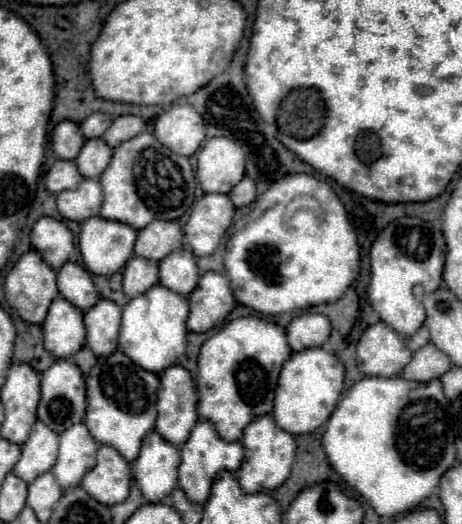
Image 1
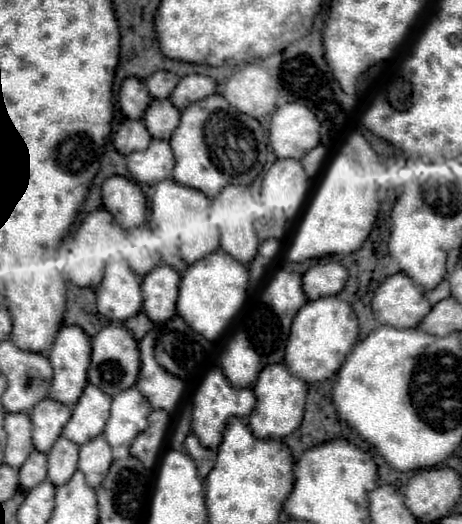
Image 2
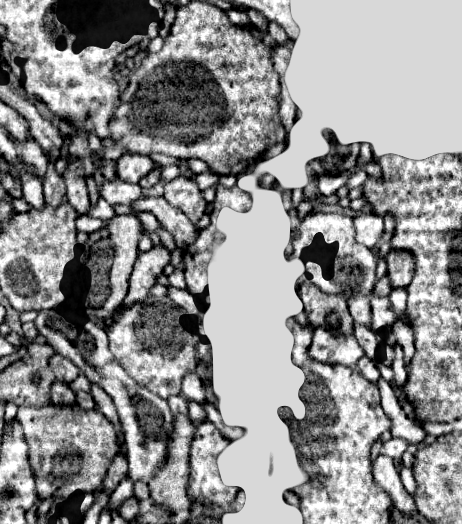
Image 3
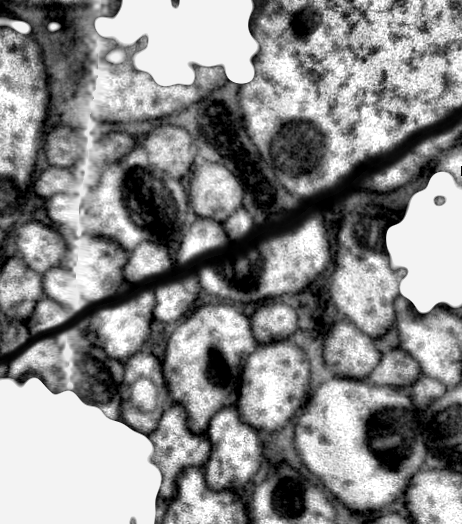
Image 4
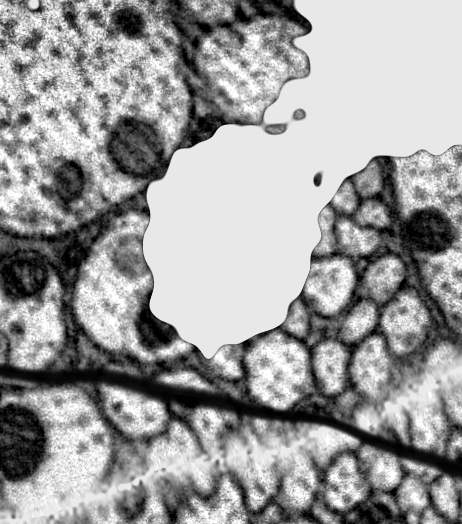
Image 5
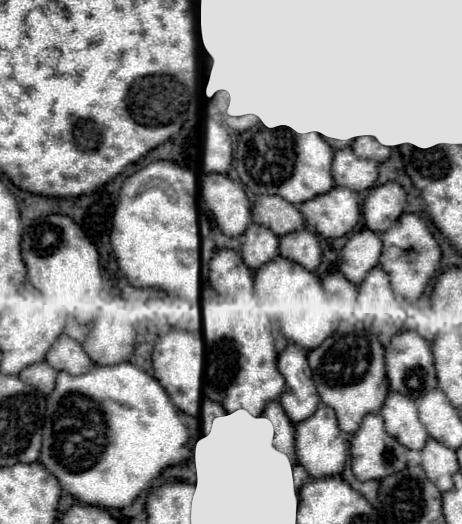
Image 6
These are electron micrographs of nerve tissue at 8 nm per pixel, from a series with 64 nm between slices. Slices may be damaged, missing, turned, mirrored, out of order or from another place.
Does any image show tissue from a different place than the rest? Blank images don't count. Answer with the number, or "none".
3

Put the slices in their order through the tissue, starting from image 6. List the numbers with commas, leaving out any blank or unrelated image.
6, 2, 1, 5, 4

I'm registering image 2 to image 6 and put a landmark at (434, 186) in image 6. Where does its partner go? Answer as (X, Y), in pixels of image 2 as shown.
(71, 181)

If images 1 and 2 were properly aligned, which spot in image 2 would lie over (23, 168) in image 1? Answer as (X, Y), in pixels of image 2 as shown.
(91, 124)

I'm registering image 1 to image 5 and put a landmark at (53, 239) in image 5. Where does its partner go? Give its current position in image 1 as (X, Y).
(383, 202)

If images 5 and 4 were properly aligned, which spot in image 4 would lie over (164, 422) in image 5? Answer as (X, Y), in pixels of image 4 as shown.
(239, 412)

